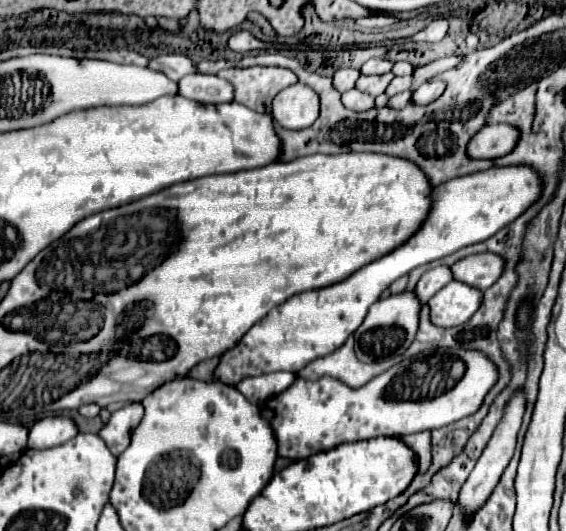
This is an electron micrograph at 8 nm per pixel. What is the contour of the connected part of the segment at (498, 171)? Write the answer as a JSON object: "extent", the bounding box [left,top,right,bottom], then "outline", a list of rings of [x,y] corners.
{"extent":[216,164,544,386],"outline":[[[528,164],[494,166],[434,186],[434,212],[430,212],[430,220],[422,224],[422,232],[412,236],[406,244],[402,244],[402,248],[390,252],[390,256],[360,268],[350,280],[332,284],[332,288],[322,288],[322,292],[302,292],[302,296],[292,296],[286,300],[282,308],[276,308],[270,312],[270,316],[266,316],[266,320],[254,324],[254,328],[246,332],[238,346],[222,354],[220,366],[216,368],[216,378],[234,386],[246,376],[258,376],[276,370],[296,374],[310,360],[328,356],[358,330],[368,308],[396,278],[412,272],[422,264],[454,254],[464,246],[492,238],[498,230],[506,228],[520,214],[524,214],[540,198],[542,190],[544,180],[540,172]]]}

